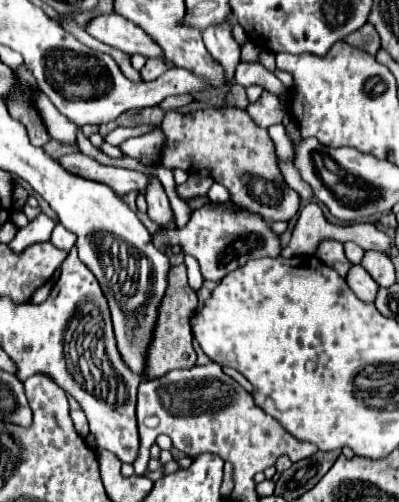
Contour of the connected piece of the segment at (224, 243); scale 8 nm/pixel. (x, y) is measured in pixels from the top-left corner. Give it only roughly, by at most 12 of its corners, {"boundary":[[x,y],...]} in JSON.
{"boundary":[[197,208],[185,228],[161,228],[203,278],[221,282],[255,254],[275,258],[277,236],[259,214]]}

